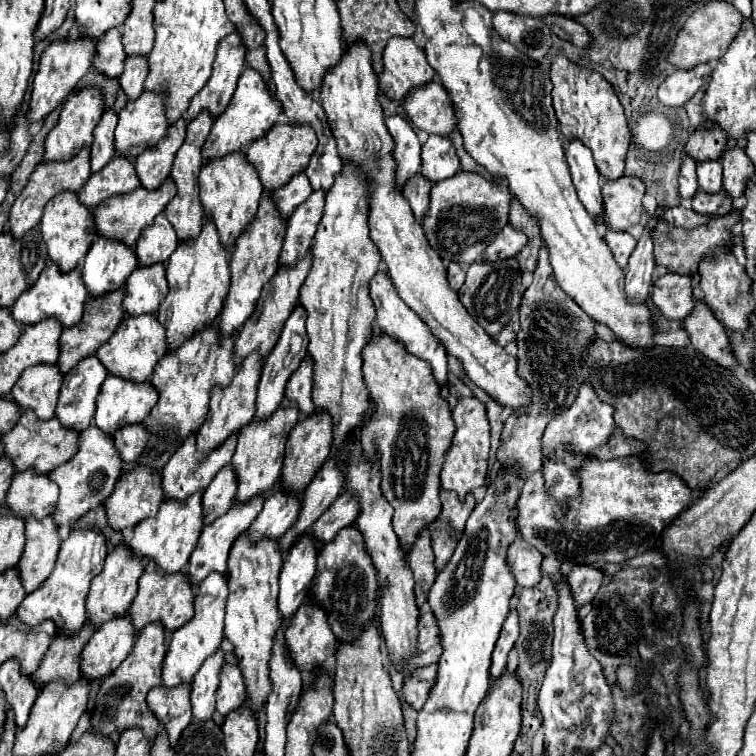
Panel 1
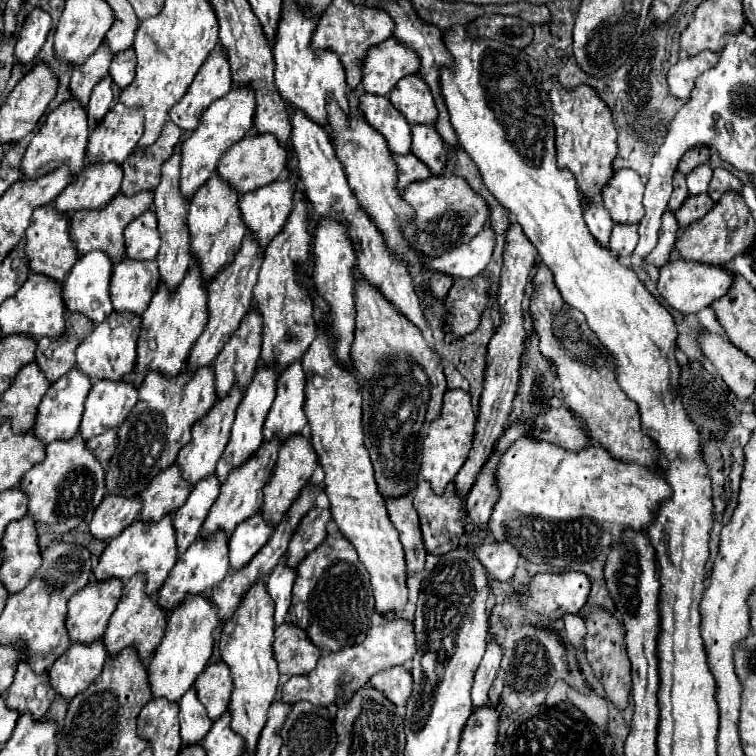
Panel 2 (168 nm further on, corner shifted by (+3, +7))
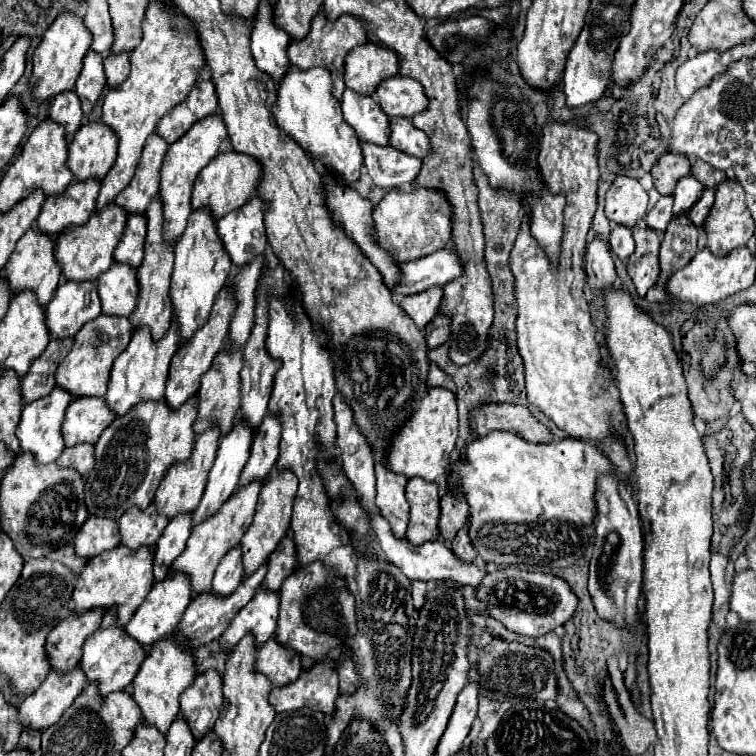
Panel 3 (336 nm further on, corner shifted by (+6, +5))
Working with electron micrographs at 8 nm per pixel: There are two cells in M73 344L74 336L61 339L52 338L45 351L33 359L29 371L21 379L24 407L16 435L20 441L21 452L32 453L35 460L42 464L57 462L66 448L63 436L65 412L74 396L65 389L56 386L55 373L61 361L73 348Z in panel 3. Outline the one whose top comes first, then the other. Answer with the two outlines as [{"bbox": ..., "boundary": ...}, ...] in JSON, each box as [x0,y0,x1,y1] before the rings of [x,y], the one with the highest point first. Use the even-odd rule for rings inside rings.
[{"bbox":[21,336,74,404],"boundary":[[[74,336],[67,338],[52,338],[45,351],[29,366],[29,371],[21,379],[21,393],[23,403],[29,404],[41,399],[56,387],[55,373],[73,348]]]},{"bbox":[16,386,74,464],"boundary":[[[56,386],[35,402],[24,404],[21,412],[21,420],[16,430],[18,441],[20,441],[21,452],[32,453],[35,460],[39,463],[46,464],[57,462],[66,448],[63,436],[63,426],[65,421],[65,412],[74,396],[65,389]]]}]

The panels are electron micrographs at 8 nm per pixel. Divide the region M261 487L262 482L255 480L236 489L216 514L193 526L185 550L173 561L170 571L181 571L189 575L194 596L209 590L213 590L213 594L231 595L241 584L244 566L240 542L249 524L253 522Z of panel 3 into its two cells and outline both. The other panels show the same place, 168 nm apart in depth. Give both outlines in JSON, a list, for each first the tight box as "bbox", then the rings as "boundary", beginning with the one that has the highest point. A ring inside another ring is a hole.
[{"bbox":[170,480,262,596],"boundary":[[[255,480],[252,483],[248,483],[248,485],[236,489],[233,496],[223,503],[216,514],[193,526],[185,550],[176,561],[173,561],[170,571],[181,571],[189,575],[194,596],[211,590],[214,573],[221,559],[229,550],[240,544],[249,524],[253,522],[261,487],[262,482]]]},{"bbox":[212,544,244,595],"boundary":[[[237,544],[223,556],[212,580],[213,594],[231,595],[244,578],[243,551]]]}]

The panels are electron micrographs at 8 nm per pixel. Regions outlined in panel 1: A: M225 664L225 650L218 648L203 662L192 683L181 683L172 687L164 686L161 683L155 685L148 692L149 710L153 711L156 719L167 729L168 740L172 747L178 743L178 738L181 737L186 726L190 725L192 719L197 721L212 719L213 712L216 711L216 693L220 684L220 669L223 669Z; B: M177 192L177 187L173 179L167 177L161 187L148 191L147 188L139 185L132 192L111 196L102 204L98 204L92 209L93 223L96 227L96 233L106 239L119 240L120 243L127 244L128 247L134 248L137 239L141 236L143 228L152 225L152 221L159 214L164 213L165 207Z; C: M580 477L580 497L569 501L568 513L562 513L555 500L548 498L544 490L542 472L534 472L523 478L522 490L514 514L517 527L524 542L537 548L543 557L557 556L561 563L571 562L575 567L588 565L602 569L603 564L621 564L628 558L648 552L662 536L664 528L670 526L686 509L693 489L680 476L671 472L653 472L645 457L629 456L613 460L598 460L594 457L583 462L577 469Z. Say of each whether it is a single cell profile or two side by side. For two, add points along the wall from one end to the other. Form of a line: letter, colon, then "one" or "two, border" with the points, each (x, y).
A: two, border (192, 683), (190, 692), (192, 718)
B: one
C: one

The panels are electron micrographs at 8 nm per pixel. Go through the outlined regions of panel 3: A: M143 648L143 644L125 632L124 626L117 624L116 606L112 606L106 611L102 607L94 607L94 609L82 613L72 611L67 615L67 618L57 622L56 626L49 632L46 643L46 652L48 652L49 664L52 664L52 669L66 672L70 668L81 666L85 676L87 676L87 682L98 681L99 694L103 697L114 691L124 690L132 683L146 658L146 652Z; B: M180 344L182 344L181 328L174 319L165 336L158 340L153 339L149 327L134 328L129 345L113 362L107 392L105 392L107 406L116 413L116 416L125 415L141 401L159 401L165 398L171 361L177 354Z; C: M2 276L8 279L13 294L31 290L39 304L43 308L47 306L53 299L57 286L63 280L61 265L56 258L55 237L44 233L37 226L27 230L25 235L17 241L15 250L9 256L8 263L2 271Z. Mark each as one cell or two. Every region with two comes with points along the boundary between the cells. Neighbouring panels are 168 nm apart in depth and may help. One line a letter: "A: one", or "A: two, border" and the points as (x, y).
A: two, border (105, 611), (98, 627), (84, 641), (82, 656), (78, 662), (79, 665)
B: one
C: one

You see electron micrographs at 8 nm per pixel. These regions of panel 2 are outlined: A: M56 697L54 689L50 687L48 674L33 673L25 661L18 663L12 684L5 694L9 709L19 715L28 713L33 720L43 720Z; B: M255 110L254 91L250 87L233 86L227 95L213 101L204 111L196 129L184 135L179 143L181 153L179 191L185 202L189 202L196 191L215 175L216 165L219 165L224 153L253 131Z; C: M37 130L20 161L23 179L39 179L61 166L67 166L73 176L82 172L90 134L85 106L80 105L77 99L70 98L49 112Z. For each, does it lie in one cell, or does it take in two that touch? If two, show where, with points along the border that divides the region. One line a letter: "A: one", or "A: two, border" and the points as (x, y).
A: one
B: one
C: one

